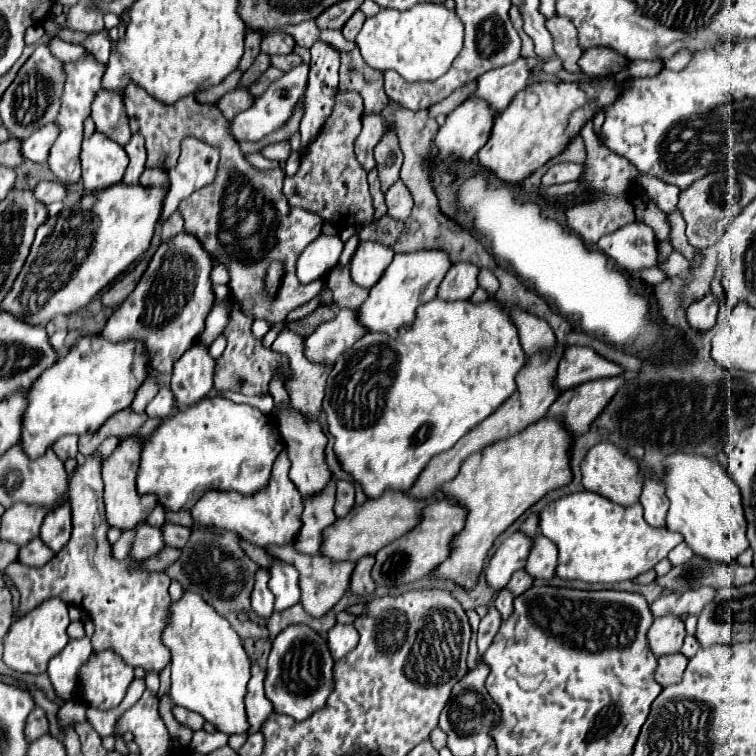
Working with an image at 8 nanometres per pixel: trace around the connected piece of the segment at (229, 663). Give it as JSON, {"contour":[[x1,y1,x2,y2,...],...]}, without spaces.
{"contour":[[184,591,182,597,170,603,168,621,162,633,162,643,172,655,172,701,192,709,222,733,246,733,244,695,250,679,250,659,240,643,240,637,230,627,228,619,218,615,198,593]]}

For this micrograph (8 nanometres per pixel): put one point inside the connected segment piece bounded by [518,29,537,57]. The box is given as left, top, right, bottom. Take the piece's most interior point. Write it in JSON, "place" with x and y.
{"place":[527,50]}

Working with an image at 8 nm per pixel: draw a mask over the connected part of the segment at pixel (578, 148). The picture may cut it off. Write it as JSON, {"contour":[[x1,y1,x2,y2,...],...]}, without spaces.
{"contour":[[572,137,572,143,566,145,566,149,556,155,554,159,550,159,546,165,558,163,558,161,574,161,574,163,582,163,584,161,584,141,580,137]]}

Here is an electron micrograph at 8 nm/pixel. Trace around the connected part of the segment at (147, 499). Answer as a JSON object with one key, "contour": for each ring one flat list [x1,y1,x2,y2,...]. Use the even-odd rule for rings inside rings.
{"contour":[[124,437,122,443,114,449,114,453,104,461,102,467,102,479,104,479,104,505,106,505,106,515,108,515,108,523,112,527,120,527,124,531,132,529,136,523,140,523,142,519,146,519,152,509,158,505,158,497,156,495,140,495,136,491,136,475,138,475,138,467,140,467,140,451,144,447,144,439,142,437]]}

